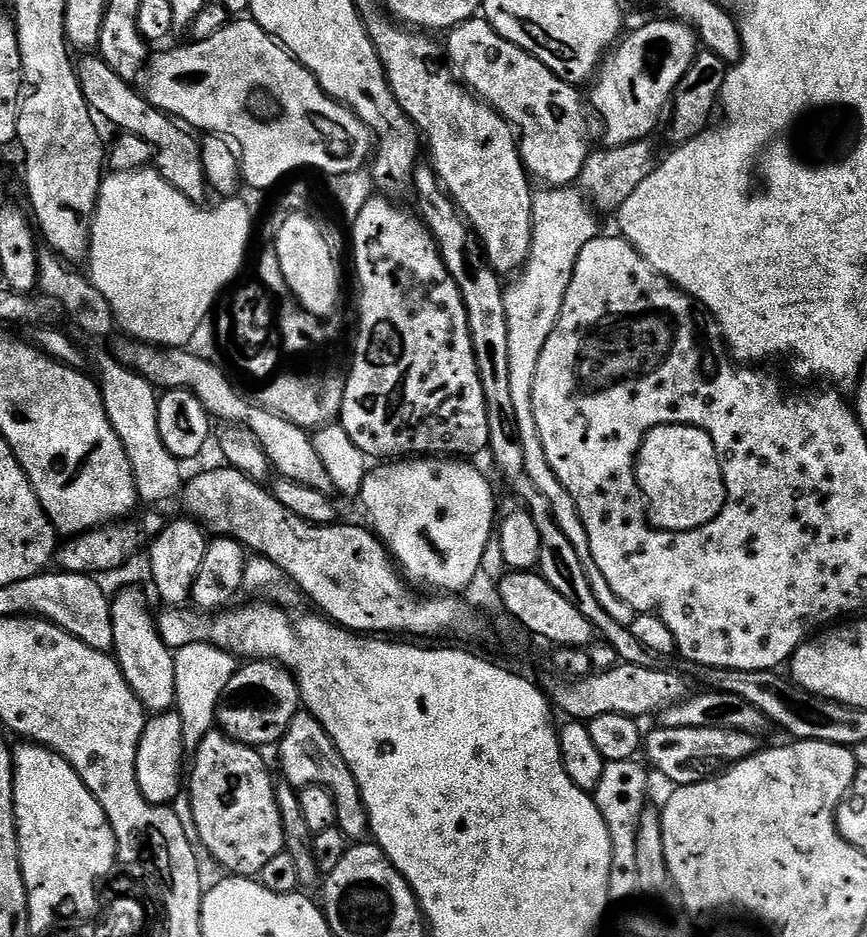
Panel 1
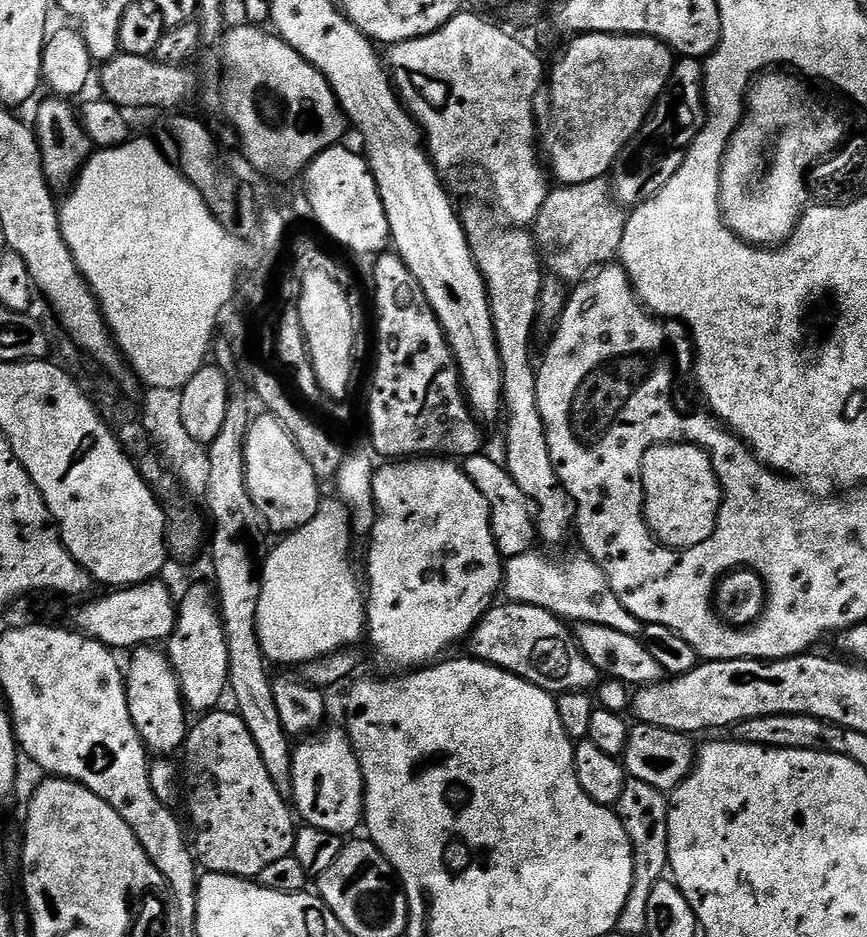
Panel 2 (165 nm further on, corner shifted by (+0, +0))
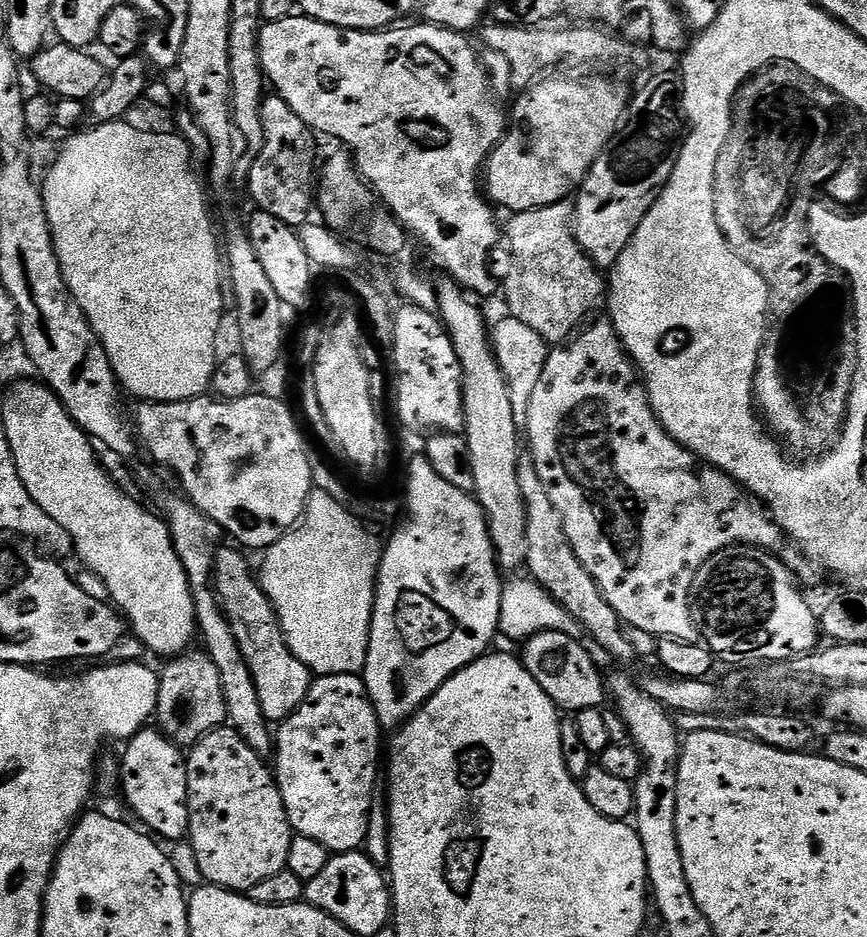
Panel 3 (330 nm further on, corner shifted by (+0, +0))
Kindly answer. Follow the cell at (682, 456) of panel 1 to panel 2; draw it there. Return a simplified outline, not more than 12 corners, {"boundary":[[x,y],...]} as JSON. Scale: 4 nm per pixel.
{"boundary":[[648,448],[644,521],[664,547],[710,538],[722,493],[705,449]]}

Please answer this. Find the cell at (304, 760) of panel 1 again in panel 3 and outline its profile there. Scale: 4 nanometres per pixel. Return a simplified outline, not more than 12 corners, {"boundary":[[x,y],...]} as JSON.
{"boundary":[[239,547],[215,553],[214,587],[262,714],[282,722],[314,673],[290,650]]}

